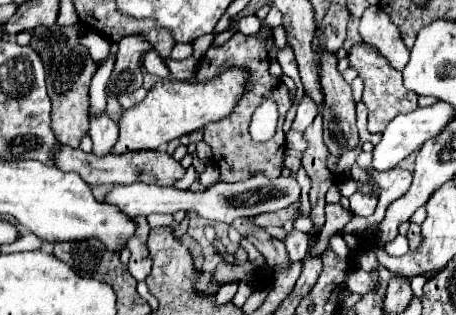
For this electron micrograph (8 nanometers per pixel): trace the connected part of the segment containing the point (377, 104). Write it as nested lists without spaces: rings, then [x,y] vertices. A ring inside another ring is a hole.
[[[359,44],[353,46],[349,52],[349,60],[351,66],[355,70],[359,70],[359,78],[365,82],[365,90],[363,90],[363,102],[368,110],[368,130],[369,132],[383,132],[385,126],[397,116],[397,114],[405,114],[405,112],[413,112],[417,108],[417,94],[409,92],[403,86],[401,80],[401,72],[391,68],[391,64],[381,56],[375,54],[373,46],[367,44]]]

